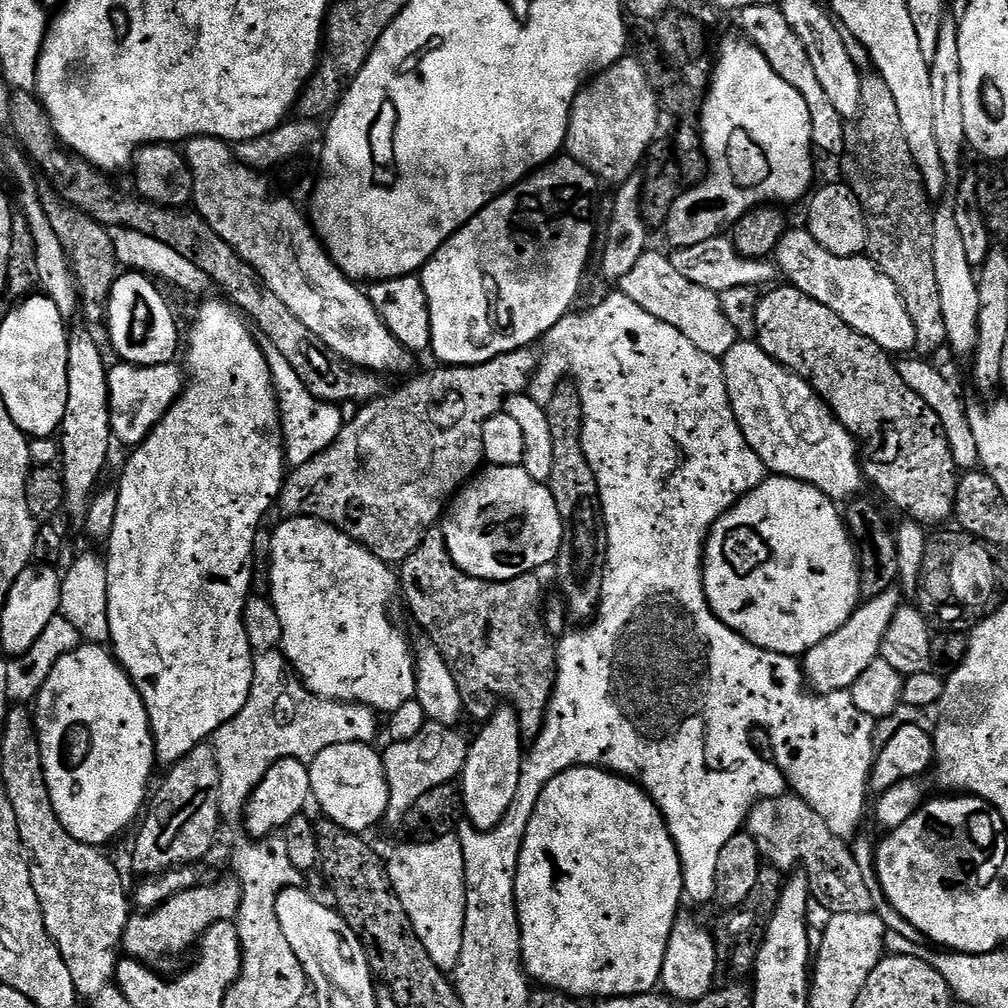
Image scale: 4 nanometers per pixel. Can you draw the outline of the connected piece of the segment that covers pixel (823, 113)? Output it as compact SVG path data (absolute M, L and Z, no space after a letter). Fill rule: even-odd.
M758 2L749 8L741 8L738 19L740 19L740 28L744 31L741 33L762 53L766 62L770 62L774 74L790 82L790 86L794 86L794 90L798 90L798 94L802 94L802 98L806 100L806 106L810 110L813 145L819 151L821 148L822 151L839 157L844 152L846 121L838 114L838 110L834 110L830 98L826 98L826 90L822 90L817 76L814 75L814 66L810 66L810 56L806 54L802 42L798 42L798 34L790 30L790 24L786 22L783 12L779 7L772 5L771 8L764 2Z

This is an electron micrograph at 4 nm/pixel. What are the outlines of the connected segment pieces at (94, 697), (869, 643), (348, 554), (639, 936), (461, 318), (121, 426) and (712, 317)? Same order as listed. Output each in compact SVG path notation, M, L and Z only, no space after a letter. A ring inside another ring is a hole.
M88 642L76 648L73 652L66 653L58 658L57 664L50 670L49 677L46 678L45 684L34 699L34 723L40 742L40 761L44 767L44 781L48 787L52 809L62 822L65 830L78 842L93 846L105 846L104 844L110 843L119 832L126 831L131 826L132 819L134 819L134 824L137 817L141 815L142 809L145 807L146 801L150 796L150 788L148 792L148 779L152 776L152 764L154 765L157 761L156 746L152 738L152 728L148 724L146 706L142 702L138 690L132 685L132 680L129 678L128 673L116 663L115 655L107 647L97 646Z
M896 590L878 594L878 598L873 600L863 601L852 613L852 617L841 628L834 630L834 634L830 634L830 638L818 642L818 646L804 653L802 667L805 681L820 694L851 689L858 674L862 674L862 670L866 670L870 662L878 659L882 638L886 638L886 630L901 606L902 596Z
M290 516L281 519L281 524L270 532L270 563L268 566L268 583L270 585L270 599L278 610L278 619L282 622L282 638L280 648L284 657L292 665L294 672L299 676L301 684L316 696L328 699L331 702L343 702L353 706L371 708L380 714L391 714L398 710L403 703L410 702L416 695L416 666L414 663L413 649L408 649L408 640L392 625L388 617L388 603L392 595L398 592L398 576L386 563L382 562L374 554L370 554L368 548L363 548L358 542L346 535L342 530L322 522L318 518L309 516Z
M571 768L550 778L526 826L526 838L522 842L516 871L516 909L520 919L520 957L524 960L524 971L535 983L536 980L540 983L537 985L553 992L563 992L565 996L573 998L633 996L653 991L660 983L662 962L666 958L666 946L672 928L682 912L680 900L685 899L683 873L678 850L664 821L664 815L639 784L626 776L617 776L615 772L608 772L605 768Z
M557 158L536 169L531 176L525 176L520 183L497 196L490 201L481 212L470 222L466 222L455 234L438 249L429 260L426 261L418 275L420 285L428 303L430 314L430 334L432 343L430 345L431 355L436 355L441 365L455 366L458 368L469 368L471 364L490 362L490 358L498 358L502 354L510 354L519 348L527 348L535 345L541 338L549 335L556 325L563 321L564 317L573 311L572 303L580 292L580 283L584 280L584 267L588 264L590 248L592 246L592 216L594 200L596 198L596 187L598 181L590 170L586 170L578 162L567 158Z
M116 362L108 368L108 410L112 438L117 445L128 444L135 446L141 444L151 432L156 429L158 422L172 408L173 402L178 399L186 387L186 376L180 372L179 363L159 364L158 366L134 366Z
M655 250L645 252L642 258L638 258L634 270L618 281L618 288L626 294L626 298L630 298L630 302L638 302L646 314L654 314L654 318L666 322L666 326L674 326L674 330L686 334L686 338L690 338L702 354L723 358L730 346L737 342L734 326L730 326L726 314L722 314L719 295L706 290L706 286L694 286L690 278L682 278L667 255Z

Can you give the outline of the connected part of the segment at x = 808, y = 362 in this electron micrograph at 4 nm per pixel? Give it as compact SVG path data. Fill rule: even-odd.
M773 287L768 290L773 292L757 299L755 343L811 384L855 438L865 481L904 512L900 514L923 526L951 521L956 511L958 469L938 414L902 382L900 369L889 353L853 332L830 306L814 302L797 288L783 287Z

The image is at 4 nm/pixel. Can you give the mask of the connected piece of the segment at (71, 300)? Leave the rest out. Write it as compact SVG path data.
M15 151L6 153L4 160L8 163L8 172L12 175L12 180L16 183L17 190L20 191L20 204L18 200L19 211L24 215L26 222L30 226L30 234L34 236L34 251L35 257L38 260L39 291L43 295L49 296L54 302L54 306L58 306L58 310L62 315L66 318L72 318L72 315L77 315L78 312L78 297L68 255L62 246L62 242L58 242L58 234L54 234L54 230L50 226L50 220L46 218L42 192L36 189L37 177L34 175L29 161L26 159L23 151Z

